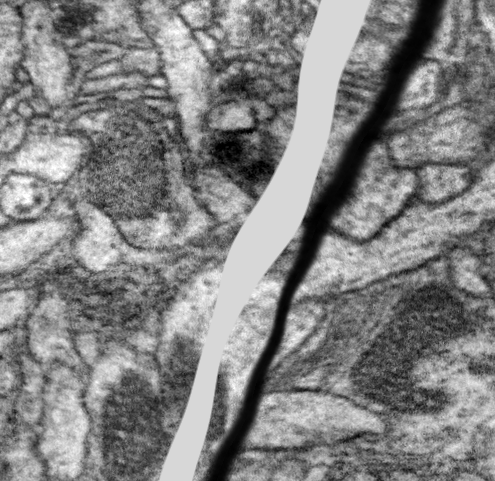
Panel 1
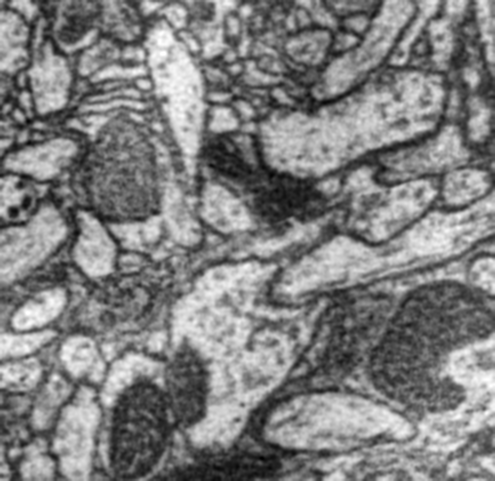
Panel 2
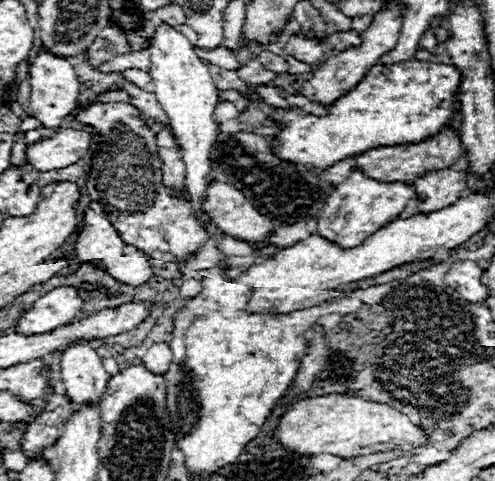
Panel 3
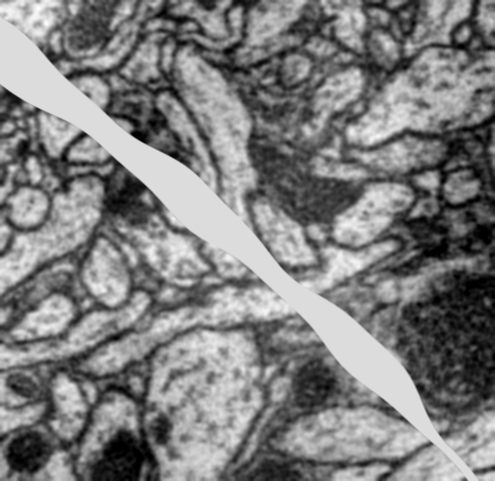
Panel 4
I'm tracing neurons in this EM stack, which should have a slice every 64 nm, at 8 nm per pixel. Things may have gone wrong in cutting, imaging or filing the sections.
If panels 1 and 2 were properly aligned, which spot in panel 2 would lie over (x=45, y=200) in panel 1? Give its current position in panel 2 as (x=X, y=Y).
(x=31, y=202)

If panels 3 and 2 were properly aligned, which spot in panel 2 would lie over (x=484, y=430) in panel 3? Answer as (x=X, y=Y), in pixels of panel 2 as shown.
(x=484, y=424)

